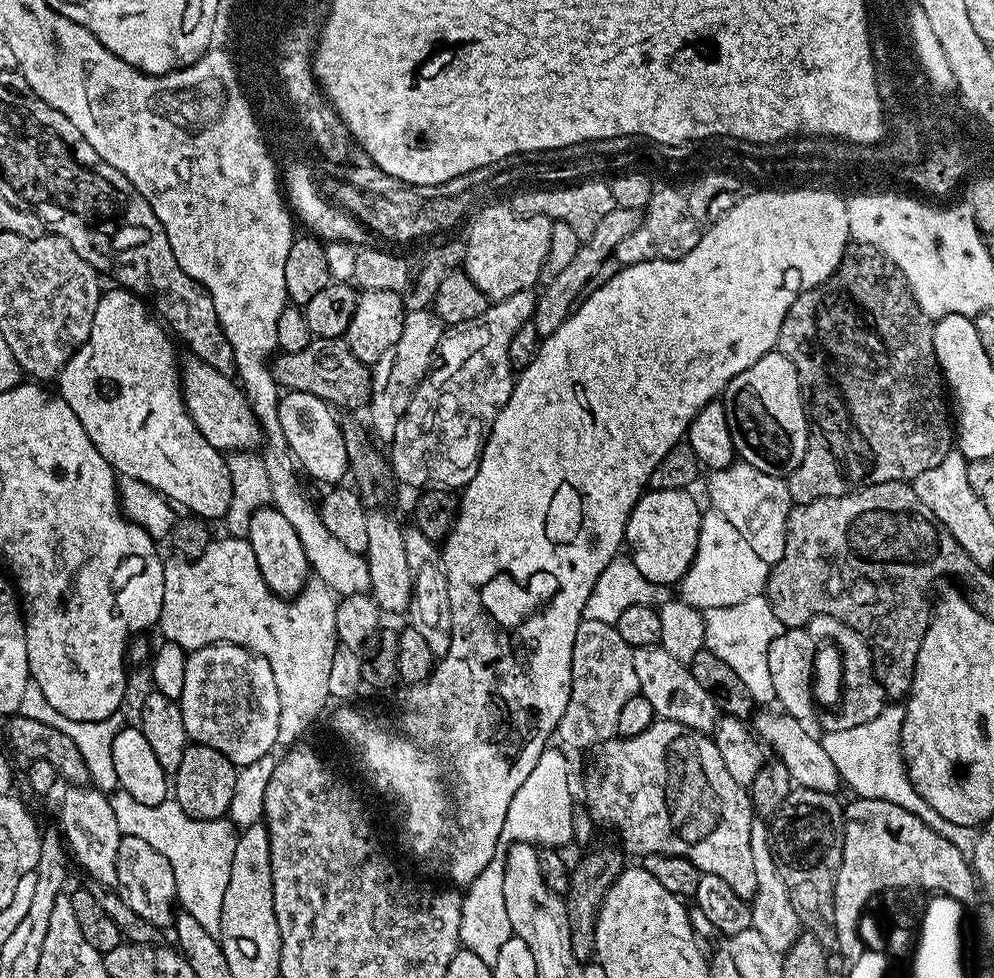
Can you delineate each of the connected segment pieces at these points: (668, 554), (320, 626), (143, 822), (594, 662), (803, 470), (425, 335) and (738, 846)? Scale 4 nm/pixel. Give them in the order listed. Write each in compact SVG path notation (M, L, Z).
M683 488L648 490L630 514L628 526L624 529L626 548L632 551L630 563L643 578L654 584L679 585L695 558L702 508L696 505L692 494Z
M227 538L228 540L216 540L205 547L201 556L188 559L179 554L173 555L173 560L170 558L164 560L164 589L162 590L162 610L160 611L160 622L158 632L161 632L163 639L170 643L176 643L184 648L186 653L196 652L200 648L205 648L211 644L237 644L243 648L248 648L252 652L256 652L262 658L266 658L266 662L270 662L270 670L274 670L274 682L278 686L278 702L280 703L280 713L278 714L278 738L277 745L281 749L287 750L300 740L308 732L308 727L316 720L316 715L324 708L324 703L329 703L330 697L330 666L333 665L334 654L338 647L338 641L335 632L335 612L338 603L337 597L334 595L331 588L327 588L323 582L318 579L309 579L304 585L304 589L300 595L295 597L291 602L281 598L276 593L269 590L266 582L262 578L262 574L258 568L258 558L254 556L254 550L248 545L247 539L244 538Z
M123 790L117 791L111 802L121 836L150 842L150 846L170 862L176 878L179 907L196 919L206 934L219 937L222 898L226 898L226 886L230 886L230 868L238 835L238 828L231 824L231 819L195 820L187 816L175 798L167 798L160 805L144 806Z
M581 619L574 634L570 702L566 702L566 714L562 714L558 722L555 739L560 739L559 743L565 749L587 750L595 749L604 740L613 739L618 726L618 713L622 711L623 704L637 696L639 691L638 678L634 678L632 648L622 642L622 634L618 634L616 625Z
M867 246L853 247L845 255L842 263L836 267L836 273L826 283L819 284L816 288L804 289L800 297L792 303L780 327L776 348L786 358L790 358L790 362L794 362L794 370L798 370L800 391L806 401L806 411L811 420L806 454L802 458L800 467L789 472L786 477L793 505L809 504L831 496L844 496L847 492L871 484L895 480L915 481L918 474L930 470L930 466L938 466L938 462L942 462L942 458L946 458L946 454L953 451L954 424L950 419L950 404L946 399L944 377L934 354L932 325L933 321L918 306L918 302L912 296L912 289L908 287L908 279L901 274L898 266L894 266L894 262L887 260L878 249Z
M429 309L407 311L398 341L394 342L378 358L378 362L372 365L370 370L372 374L371 392L366 412L370 414L370 426L373 432L371 435L373 437L376 435L384 446L391 445L394 430L397 429L402 414L409 406L414 390L427 376L432 358L443 336L443 329L443 325L435 317L435 313Z
M707 738L702 743L702 752L707 755L708 780L716 794L716 804L720 808L712 808L708 812L708 852L679 852L678 858L686 858L694 862L694 866L702 873L717 876L738 898L751 901L756 894L757 879L754 878L754 854L750 854L750 830L754 819L754 811L749 793L745 785L734 782L722 763L722 754L718 754L716 741Z

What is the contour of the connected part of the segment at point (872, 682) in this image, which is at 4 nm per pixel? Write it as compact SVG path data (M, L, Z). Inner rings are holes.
M814 615L806 626L810 635L817 640L831 642L840 649L845 656L856 656L856 664L848 664L844 668L844 680L842 693L848 696L848 704L839 701L831 708L823 709L820 713L820 726L823 733L836 733L838 730L850 730L854 726L864 725L881 715L887 703L887 696L882 686L872 674L872 652L868 644L856 631L845 623L829 615ZM840 706L844 712L840 712Z

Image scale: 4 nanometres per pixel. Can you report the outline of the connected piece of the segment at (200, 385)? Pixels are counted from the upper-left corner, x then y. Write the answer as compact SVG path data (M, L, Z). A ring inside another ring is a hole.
M189 355L188 361L182 364L182 391L184 405L202 438L210 442L222 454L237 452L251 453L262 444L260 424L254 418L254 410L244 397L244 389L234 382L232 376L223 376L214 370L214 366L206 366L196 356Z

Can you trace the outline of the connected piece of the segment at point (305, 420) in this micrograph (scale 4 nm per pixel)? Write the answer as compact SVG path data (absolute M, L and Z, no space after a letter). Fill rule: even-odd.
M287 391L280 399L278 418L282 425L282 434L286 434L286 442L290 446L293 457L301 469L305 473L309 472L316 480L328 484L324 486L336 486L341 483L340 480L350 472L348 455L346 454L346 444L344 442L344 432L338 420L332 416L333 411L324 400L316 395L306 394L305 392L289 392Z

